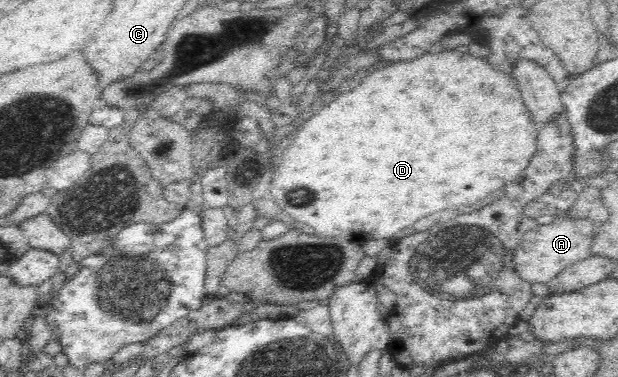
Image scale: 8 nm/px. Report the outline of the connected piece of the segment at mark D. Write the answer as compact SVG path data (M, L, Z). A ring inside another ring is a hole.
M441 49L441 50L440 50L440 51L435 51L435 52L434 52L434 53L433 53L433 52L430 52L430 51L429 51L429 52L427 52L427 53L424 53L424 54L423 54L423 55L420 55L420 56L419 56L419 57L416 57L416 58L415 58L415 59L410 59L410 60L409 60L409 61L400 61L400 62L394 62L394 63L393 63L393 64L382 64L382 65L380 65L380 66L378 66L378 67L377 67L377 68L373 68L373 69L372 69L372 71L371 71L371 73L369 73L369 74L367 74L367 75L366 75L366 76L365 76L365 77L364 77L364 78L363 78L363 79L362 79L362 82L361 82L361 85L359 85L359 87L357 87L357 89L353 89L353 91L349 91L349 93L342 93L342 94L341 94L341 95L337 95L337 96L336 96L336 97L337 97L337 99L335 99L335 101L333 101L333 103L331 103L331 105L327 105L327 104L325 104L325 107L323 107L323 105L322 105L322 106L321 106L321 109L316 109L316 113L315 113L315 114L314 114L314 115L313 115L313 116L312 116L312 117L310 117L310 118L309 118L309 119L308 119L308 120L307 120L307 121L304 121L304 122L299 122L299 127L301 127L301 129L299 129L299 127L298 127L298 129L297 129L297 130L296 130L296 131L299 131L299 133L297 133L297 135L295 135L295 143L293 143L293 145L289 145L289 149L287 149L287 151L285 151L285 153L283 153L283 150L282 150L282 151L281 151L281 153L277 153L277 161L276 161L276 163L275 163L275 173L276 173L276 177L275 177L275 178L274 178L274 179L273 179L273 180L272 180L272 181L271 181L271 188L269 188L269 195L270 195L270 196L271 196L271 197L272 197L272 198L273 198L273 199L274 199L274 201L275 201L275 202L276 202L276 203L277 203L277 204L278 204L278 205L279 205L279 208L280 208L280 209L281 209L281 211L282 211L282 212L283 212L283 213L284 213L284 214L285 214L285 215L286 215L286 214L287 214L287 213L289 213L289 216L290 216L290 217L295 217L295 219L297 219L297 221L301 221L301 223L307 223L307 225L309 225L309 227L311 227L311 229L313 229L313 231L315 231L315 233L319 233L319 236L321 236L321 237L325 237L325 235L327 235L327 237L333 237L333 235L337 235L337 237L345 237L345 240L351 240L351 239L353 239L353 241L356 241L356 242L359 242L359 243L360 243L360 242L361 242L361 241L357 241L357 239L363 239L363 241L364 241L364 240L365 240L365 239L371 239L371 240L373 240L373 239L377 239L377 240L380 240L380 239L389 239L389 237L394 237L394 235L395 235L395 233L397 233L397 231L401 231L401 229L403 229L403 230L405 230L405 229L407 229L407 227L409 227L409 228L411 228L411 227L413 227L413 226L414 226L414 224L415 224L415 223L417 223L417 221L419 221L419 219L421 219L421 217L427 217L427 215L433 215L433 213L437 213L437 211L445 211L445 209L457 209L457 210L458 210L458 211L459 211L459 210L460 210L460 209L461 209L461 205L463 205L463 206L464 206L464 207L466 207L466 206L467 206L467 205L471 205L471 203L477 203L477 201L481 201L481 199L485 199L485 197L489 197L489 195L491 195L491 193L495 193L495 191L501 191L501 192L503 192L503 190L504 190L504 188L505 188L505 187L506 187L506 186L507 186L507 185L508 185L508 184L509 184L509 183L510 183L510 182L515 182L515 179L518 179L518 178L519 178L519 177L520 177L520 176L521 176L521 175L522 175L522 173L523 173L523 171L525 171L525 170L527 170L527 167L528 167L528 166L529 166L529 163L530 163L530 162L531 162L531 161L532 161L532 160L533 160L533 159L534 159L534 157L533 157L533 155L535 155L535 151L537 151L537 137L539 137L539 131L537 131L537 125L535 125L535 123L533 123L533 119L531 119L531 115L529 115L529 111L527 111L527 107L525 107L525 103L523 103L523 101L521 101L521 92L520 92L520 91L519 91L519 88L518 88L518 87L517 87L517 82L516 82L516 79L515 79L515 78L514 78L514 77L513 77L513 74L512 74L512 73L511 73L511 74L509 74L509 72L503 72L503 70L499 70L499 68L495 68L495 66L493 66L493 64L491 64L491 62L489 62L489 61L487 61L487 59L486 59L486 58L482 58L482 57L477 57L477 56L475 56L475 55L473 55L473 54L471 54L471 52L469 52L469 51L467 51L467 50L466 50L466 49L455 49L455 50L449 50L449 51L446 51L446 50L442 50L442 49ZM297 189L309 189L309 193L311 193L311 195L313 195L313 197L311 197L311 201L307 201L307 203L305 203L305 205L303 205L303 203L299 203L299 205L297 205L297 203L295 203L295 199L293 199L293 197L297 197L297 199L301 199L301 197L299 197L299 195L295 195L295 193L293 193L293 191L297 191Z

